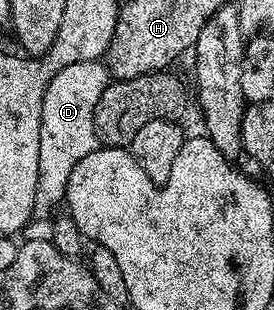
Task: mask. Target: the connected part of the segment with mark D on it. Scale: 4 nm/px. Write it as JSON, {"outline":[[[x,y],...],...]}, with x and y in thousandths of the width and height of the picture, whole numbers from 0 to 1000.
{"outline":[[[380,197],[292,200],[245,206],[245,219],[204,229],[193,255],[157,277],[157,374],[142,413],[142,581],[128,619],[120,687],[135,697],[190,694],[193,665],[223,665],[237,635],[245,581],[259,581],[259,555],[274,555],[274,529],[303,516],[303,503],[332,503],[332,490],[361,481],[354,429],[347,426],[347,335],[361,335],[361,310],[398,277],[405,242]]]}

